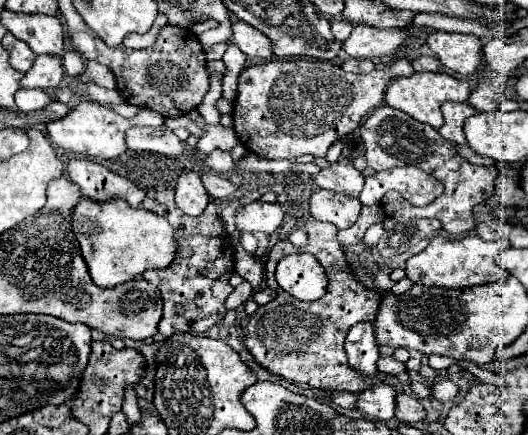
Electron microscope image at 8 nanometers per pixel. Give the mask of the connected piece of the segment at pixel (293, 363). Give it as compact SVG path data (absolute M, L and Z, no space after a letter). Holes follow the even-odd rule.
M310 216L304 227L310 236L306 246L296 248L292 244L276 244L268 252L268 258L264 264L266 266L264 280L266 280L266 286L276 290L276 298L260 306L252 316L246 318L244 344L248 352L268 372L282 376L286 380L292 380L298 384L310 384L314 388L322 388L328 392L362 392L376 382L388 382L392 378L388 374L378 372L376 376L364 376L358 370L354 370L348 364L348 358L344 352L344 338L346 338L348 328L361 321L375 321L382 296L375 290L368 290L354 276L350 264L346 262L344 250L336 240L338 228L334 224L326 224ZM292 252L312 254L325 269L330 288L324 298L316 302L300 302L288 292L282 292L280 286L276 286L276 280L274 280L276 264L280 258Z

